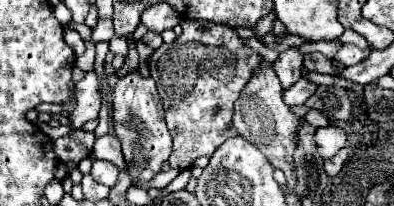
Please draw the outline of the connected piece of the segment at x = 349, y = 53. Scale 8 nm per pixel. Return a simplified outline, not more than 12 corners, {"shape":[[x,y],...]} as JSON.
{"shape":[[341,44],[333,60],[355,66],[363,60],[363,50],[355,44]]}

